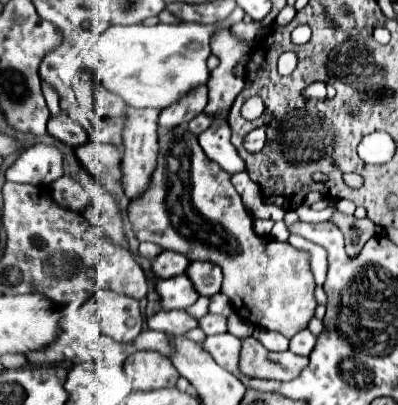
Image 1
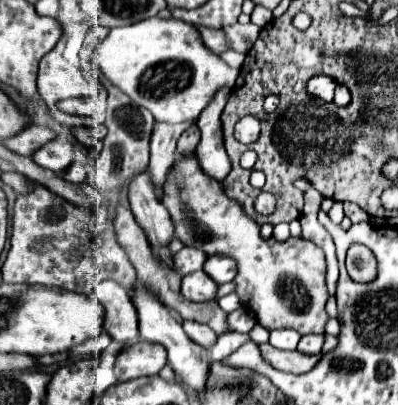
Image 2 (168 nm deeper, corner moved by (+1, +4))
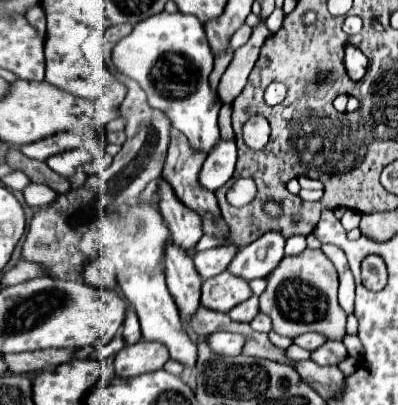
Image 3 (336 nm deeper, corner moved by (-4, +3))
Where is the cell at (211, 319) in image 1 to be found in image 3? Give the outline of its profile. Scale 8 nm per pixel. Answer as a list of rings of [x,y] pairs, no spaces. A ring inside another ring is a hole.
[[[256,314],[256,318],[250,322],[250,326],[256,330],[256,332],[270,332],[272,330],[272,322],[266,314]]]

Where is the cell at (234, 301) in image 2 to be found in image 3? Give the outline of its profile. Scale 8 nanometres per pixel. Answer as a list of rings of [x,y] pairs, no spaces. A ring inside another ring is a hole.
[[[250,296],[248,300],[236,304],[228,314],[230,314],[230,318],[236,320],[236,322],[250,322],[258,312],[260,312],[260,308],[258,308],[258,298],[256,298],[256,296]]]

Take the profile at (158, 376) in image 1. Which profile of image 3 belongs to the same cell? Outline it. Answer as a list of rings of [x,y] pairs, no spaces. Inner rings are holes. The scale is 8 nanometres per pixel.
[[[140,340],[132,346],[124,346],[114,360],[116,376],[132,378],[146,372],[160,370],[168,362],[168,348],[160,342]]]

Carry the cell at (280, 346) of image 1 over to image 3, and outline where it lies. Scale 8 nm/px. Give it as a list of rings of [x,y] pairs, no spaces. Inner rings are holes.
[[[306,332],[306,334],[296,336],[292,342],[294,342],[296,346],[300,346],[300,348],[314,350],[314,348],[318,348],[320,344],[324,344],[324,342],[326,342],[326,338],[324,338],[322,334],[312,334],[312,332]]]

